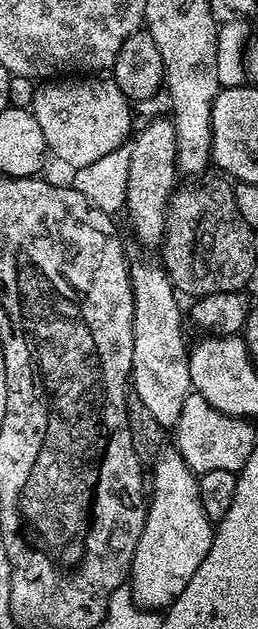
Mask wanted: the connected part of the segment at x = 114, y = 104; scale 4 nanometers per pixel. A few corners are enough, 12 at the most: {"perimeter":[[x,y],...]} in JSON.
{"perimeter":[[113,78],[35,87],[49,155],[73,170],[131,139]]}

